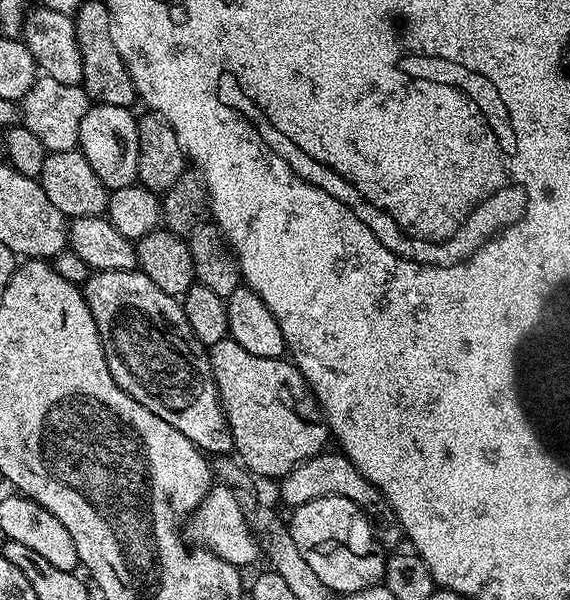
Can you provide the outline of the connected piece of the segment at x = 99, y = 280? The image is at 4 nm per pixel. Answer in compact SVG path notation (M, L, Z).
M138 268L98 270L87 276L89 278L82 282L82 293L107 349L120 357L126 374L140 378L149 390L164 398L164 350L188 350L188 338L192 334L190 324L184 315L183 305L173 295L162 292L162 288L158 288L158 284L154 284L154 280L150 280L150 276L146 276Z

